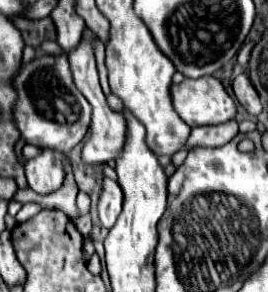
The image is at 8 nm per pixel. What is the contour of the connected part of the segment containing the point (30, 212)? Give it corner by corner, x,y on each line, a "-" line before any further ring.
28,202
28,204
24,204
22,210
16,214
16,220
18,220
18,222
26,222
28,218
36,216
40,210
42,210
40,204
36,204
36,202

